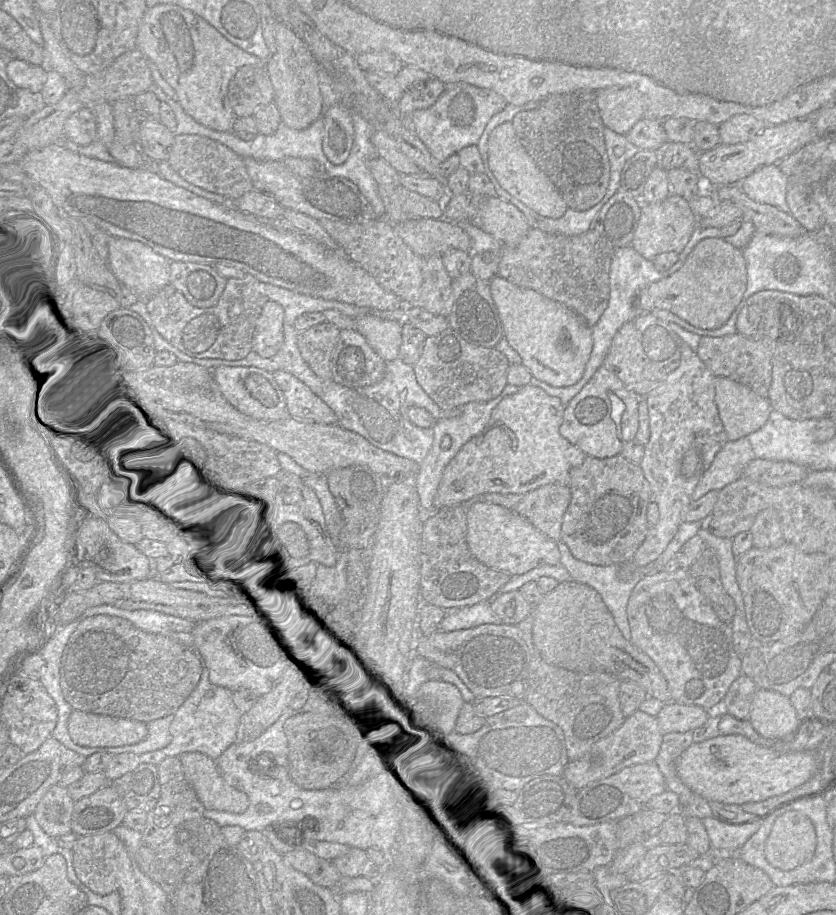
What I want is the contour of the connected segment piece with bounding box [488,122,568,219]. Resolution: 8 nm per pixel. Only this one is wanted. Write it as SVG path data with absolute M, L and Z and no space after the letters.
M511 122L499 125L490 134L488 160L501 187L539 215L556 219L567 211L568 206L562 195L520 143Z

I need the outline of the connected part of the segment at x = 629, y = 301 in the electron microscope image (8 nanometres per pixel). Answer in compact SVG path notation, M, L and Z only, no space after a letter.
M696 226L690 241L679 254L678 261L667 271L660 272L656 269L654 262L647 260L640 255L632 245L618 249L614 252L610 266L610 297L609 303L600 317L599 321L592 327L593 347L589 361L585 367L582 377L573 385L568 387L553 387L545 382L542 382L534 377L530 381L530 385L541 388L550 396L555 396L560 399L564 406L569 404L572 398L582 389L582 387L592 378L600 366L603 365L605 356L610 348L611 342L617 331L628 321L636 318L643 313L636 307L635 299L639 292L647 285L666 278L678 271L685 263L689 254L694 250L699 242L707 238L715 238L720 236L720 228L702 228Z

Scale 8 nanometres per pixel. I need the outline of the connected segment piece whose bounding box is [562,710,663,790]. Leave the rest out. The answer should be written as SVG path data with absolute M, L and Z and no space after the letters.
M637 710L625 718L623 724L611 735L595 742L580 759L570 761L562 776L576 790L588 784L608 778L624 768L654 762L661 747L663 735L655 716Z

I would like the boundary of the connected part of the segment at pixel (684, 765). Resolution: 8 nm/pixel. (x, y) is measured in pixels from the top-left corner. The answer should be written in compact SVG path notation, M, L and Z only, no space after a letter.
M731 734L692 743L675 767L681 781L709 802L743 805L785 794L804 784L818 771L819 758L809 751L780 753L743 735Z

